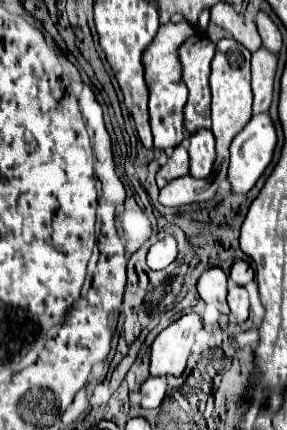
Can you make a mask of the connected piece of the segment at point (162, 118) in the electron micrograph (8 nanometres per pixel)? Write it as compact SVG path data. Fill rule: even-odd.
M188 22L162 24L158 28L154 42L142 54L144 78L146 78L146 86L150 92L150 126L152 126L152 134L154 134L154 148L158 148L158 150L174 148L184 138L184 134L182 134L182 120L184 120L182 108L188 98L188 88L184 86L182 76L180 76L178 48L180 48L180 42L184 42L184 38L192 36L194 32L196 32L194 26L190 26Z

